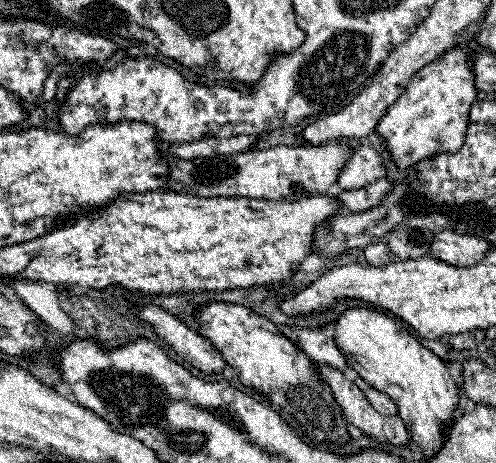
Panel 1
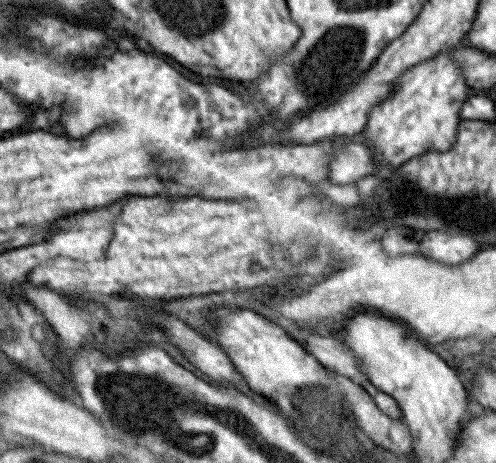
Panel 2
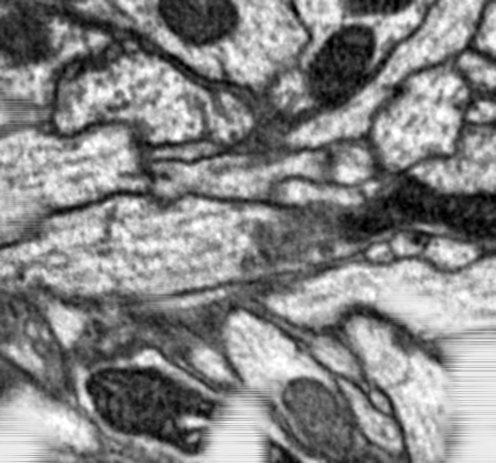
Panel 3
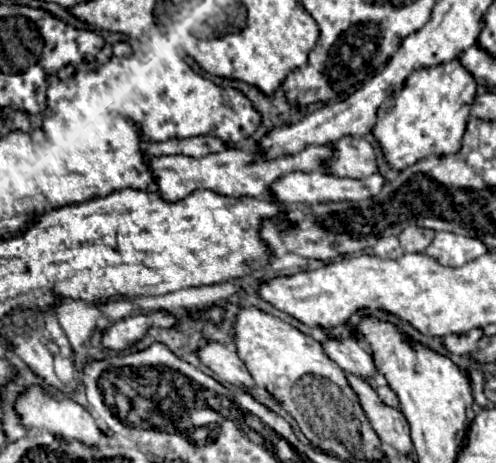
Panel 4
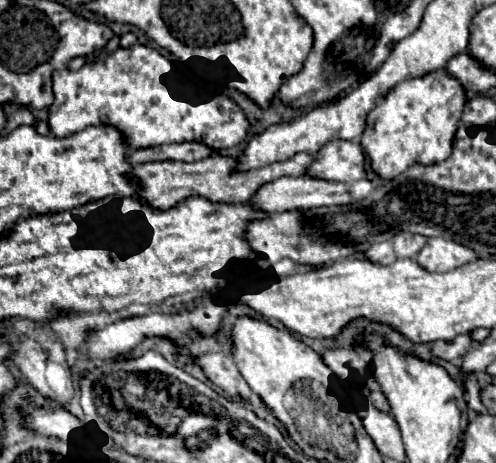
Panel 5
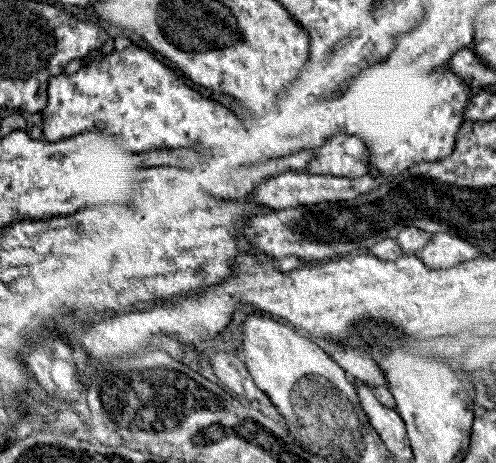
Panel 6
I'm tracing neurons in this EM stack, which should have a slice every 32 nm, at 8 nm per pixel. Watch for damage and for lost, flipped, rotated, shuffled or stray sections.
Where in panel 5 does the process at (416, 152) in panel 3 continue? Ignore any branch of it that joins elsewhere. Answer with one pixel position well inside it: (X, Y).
(416, 124)

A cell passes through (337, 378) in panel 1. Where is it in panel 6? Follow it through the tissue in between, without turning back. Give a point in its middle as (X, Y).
(392, 430)

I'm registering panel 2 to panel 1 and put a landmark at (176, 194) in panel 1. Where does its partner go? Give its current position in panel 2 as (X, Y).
(183, 197)

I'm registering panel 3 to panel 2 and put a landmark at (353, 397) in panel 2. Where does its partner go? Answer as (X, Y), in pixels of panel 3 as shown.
(346, 394)

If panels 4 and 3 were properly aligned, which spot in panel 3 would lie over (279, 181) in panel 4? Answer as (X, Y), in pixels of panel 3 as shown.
(271, 186)

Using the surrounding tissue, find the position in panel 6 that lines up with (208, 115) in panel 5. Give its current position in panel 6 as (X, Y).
(203, 120)

